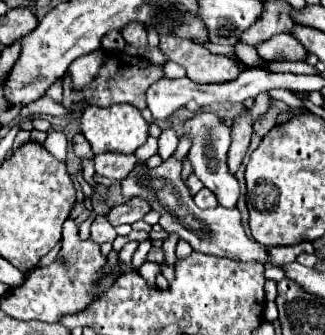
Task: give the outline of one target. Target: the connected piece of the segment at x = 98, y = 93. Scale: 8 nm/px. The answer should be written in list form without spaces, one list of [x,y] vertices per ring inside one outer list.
[[[105,52],[105,62],[99,68],[95,80],[85,86],[83,90],[77,90],[73,86],[71,74],[67,72],[63,76],[63,106],[71,112],[77,110],[77,104],[87,104],[87,106],[111,106],[111,104],[131,104],[137,106],[139,110],[147,108],[147,100],[145,100],[145,92],[147,88],[157,82],[159,78],[163,78],[163,66],[159,64],[151,64],[149,60],[141,58],[141,56],[129,56],[125,52]]]

